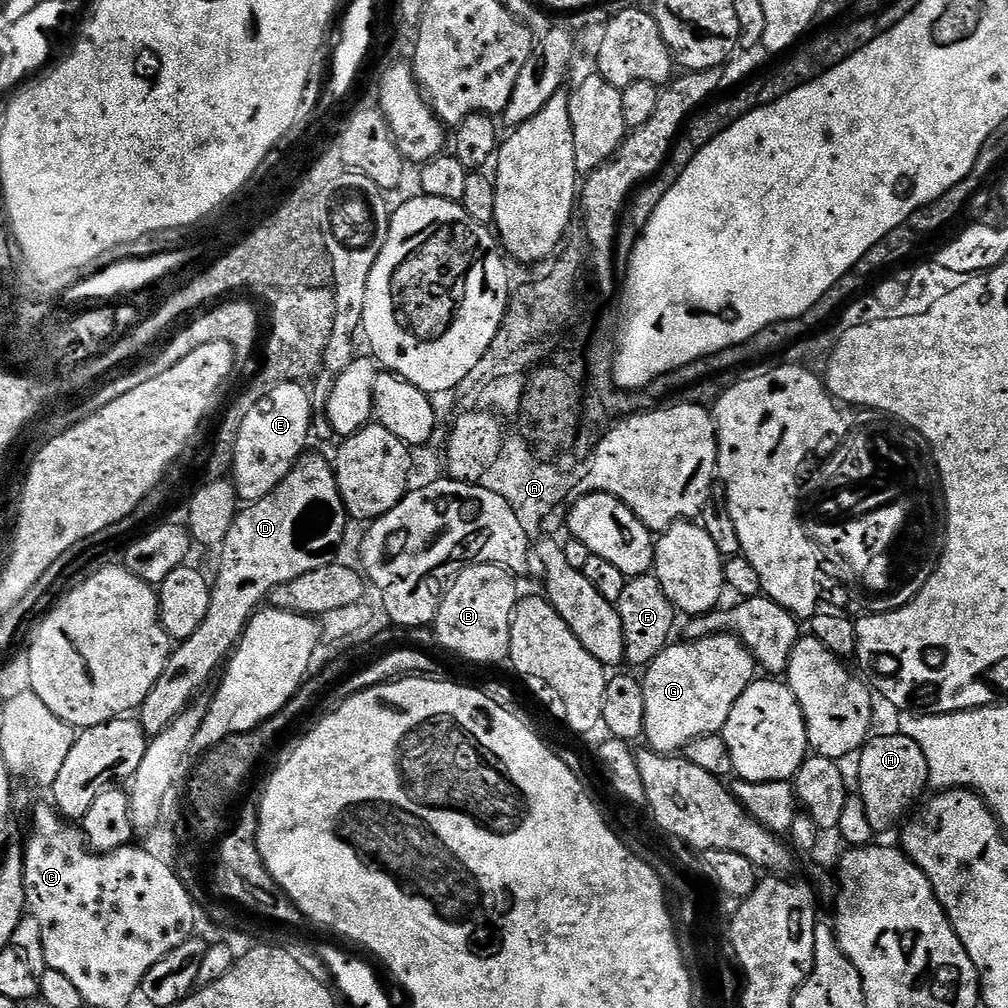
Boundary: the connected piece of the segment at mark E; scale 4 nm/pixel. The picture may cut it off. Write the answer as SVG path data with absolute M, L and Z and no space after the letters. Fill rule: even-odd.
M303 383L280 384L249 408L242 422L242 430L238 432L236 451L232 453L231 479L236 485L236 495L241 501L251 502L266 498L290 474L290 470L305 455L312 434L312 397Z

